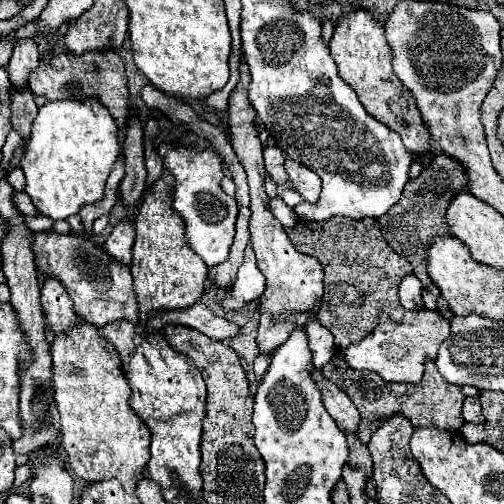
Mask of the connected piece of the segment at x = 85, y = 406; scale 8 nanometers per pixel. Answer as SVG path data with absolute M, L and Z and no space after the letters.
M80 324L60 336L50 346L54 362L54 402L60 414L60 432L62 432L62 450L68 460L68 466L74 474L86 482L98 482L108 478L118 478L128 494L134 494L138 476L148 464L150 450L150 430L142 424L138 414L130 408L130 386L122 372L122 362L116 348L98 334L90 324Z

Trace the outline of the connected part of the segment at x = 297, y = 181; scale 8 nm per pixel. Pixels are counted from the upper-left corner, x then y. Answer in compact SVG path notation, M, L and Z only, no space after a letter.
M286 158L286 172L290 176L290 182L294 184L296 192L310 204L318 202L320 196L320 188L322 188L322 180L316 172L312 172L310 168L302 166L300 162L294 162L290 158Z

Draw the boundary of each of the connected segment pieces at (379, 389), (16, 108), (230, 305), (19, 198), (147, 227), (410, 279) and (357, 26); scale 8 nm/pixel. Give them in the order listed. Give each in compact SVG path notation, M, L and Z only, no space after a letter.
M336 352L334 358L322 368L322 374L338 388L342 388L342 392L346 392L352 404L358 408L360 424L358 424L356 436L362 444L368 444L370 436L380 428L380 424L392 418L394 414L408 416L412 426L436 426L444 430L460 430L464 426L462 402L466 396L462 394L460 386L444 382L434 360L426 362L424 376L418 384L394 384L394 382L382 380L376 372L370 372L370 370L350 370L342 360L340 352Z
M24 88L24 92L12 92L12 126L22 134L24 140L30 138L32 122L38 114L34 94Z
M246 246L246 254L244 254L244 262L238 268L236 280L232 284L232 288L226 292L226 296L222 298L220 306L224 308L224 312L238 312L240 308L244 308L248 302L258 300L264 292L264 284L266 278L264 274L258 270L256 266L256 256L252 246Z
M14 192L12 200L14 200L14 206L20 210L20 214L26 214L26 216L36 216L38 214L38 210L34 208L34 204L32 204L32 200L30 200L28 194Z
M168 170L162 172L162 176L148 186L148 190L144 192L142 204L138 208L138 216L136 216L136 242L134 242L134 258L132 258L132 276L134 276L134 292L138 296L138 304L140 304L140 318L142 322L138 324L138 332L142 332L142 336L146 334L144 322L146 322L146 314L150 310L174 310L174 308L188 308L192 304L196 304L202 294L204 294L204 284L208 278L208 266L204 264L204 260L200 256L196 256L196 252L192 252L190 244L186 244L186 230L184 230L184 220L174 214L172 210L172 198L174 198L174 178Z
M408 274L400 282L400 302L406 310L422 310L422 284L414 274Z
M356 10L338 22L338 26L334 28L334 36L330 40L330 54L338 66L338 76L348 86L352 86L364 110L370 116L378 118L390 130L398 132L404 146L414 158L432 160L434 154L430 148L430 136L428 136L426 126L422 124L422 116L416 108L416 100L410 94L410 90L404 88L398 76L394 74L392 48L386 42L384 28L378 22L374 22L370 12Z

